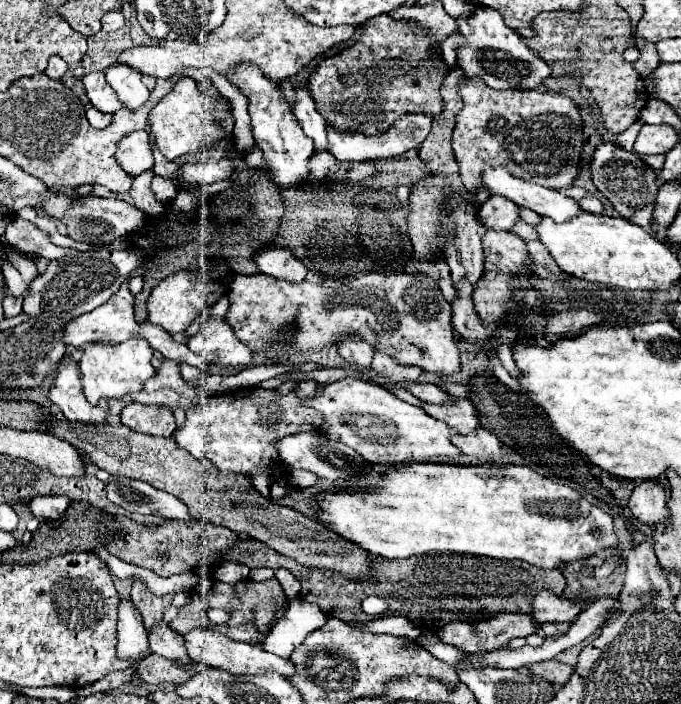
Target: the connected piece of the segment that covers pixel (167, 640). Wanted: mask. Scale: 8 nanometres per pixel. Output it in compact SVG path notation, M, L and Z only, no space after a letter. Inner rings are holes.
M168 623L156 625L150 633L150 649L156 655L164 655L166 659L172 659L174 663L180 663L180 667L198 667L196 661L188 659L188 651L184 647L184 637L178 635L168 627Z

